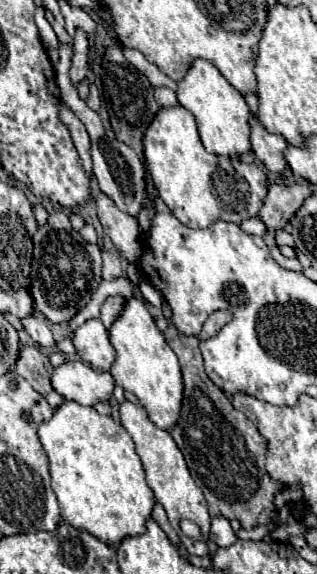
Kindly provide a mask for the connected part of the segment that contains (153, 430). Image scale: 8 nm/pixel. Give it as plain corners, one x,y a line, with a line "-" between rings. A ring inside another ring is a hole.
124,401
124,403
120,405
120,419
122,419
122,427
128,431
128,435
130,435
132,441
134,441
136,453
138,453
138,457
140,457
140,461
142,461
144,471
146,471
146,481
148,481
148,485
152,487
152,491
154,491
154,495
156,495
156,501
166,509
168,521
170,521
170,525
174,527
174,531
180,535
182,545
188,549
188,553
204,557
204,555
208,553
206,539
208,539
208,531
210,531
210,515
208,515
206,499
204,499
200,487
196,487
194,479
190,477
190,471
188,471
186,461
184,461
184,455
182,455
180,449
176,447
176,443
174,443
174,439
170,437
170,433
158,429
158,427
148,419
146,409
144,409
142,405
134,405
134,403
-
182,519
190,519
190,521
194,521
196,525
200,525
200,529
202,529
202,539
200,539
200,541
188,539
188,537
180,531
180,521
182,521

